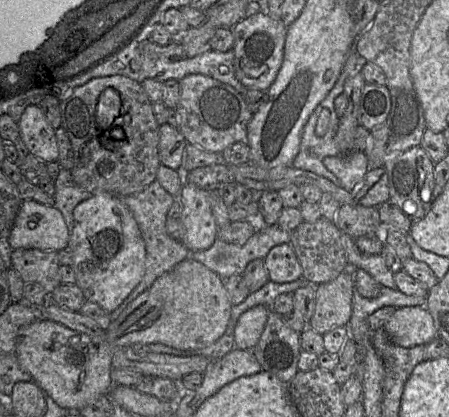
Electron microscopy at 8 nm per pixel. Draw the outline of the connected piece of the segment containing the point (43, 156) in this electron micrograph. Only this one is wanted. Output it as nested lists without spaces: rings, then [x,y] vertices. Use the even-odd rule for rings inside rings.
[[[29,105],[17,122],[19,135],[26,149],[45,163],[57,161],[58,146],[55,129],[38,105]]]

